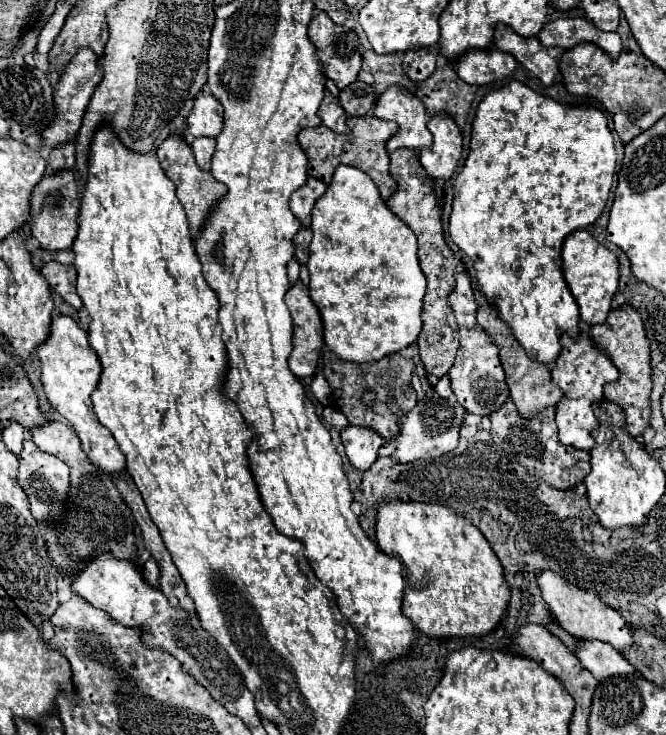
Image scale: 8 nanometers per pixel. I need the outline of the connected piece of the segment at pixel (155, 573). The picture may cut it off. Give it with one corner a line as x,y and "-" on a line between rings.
149,559
149,561
143,565
143,579
145,579
151,587
159,589
159,567
157,567
157,563
155,563
153,559

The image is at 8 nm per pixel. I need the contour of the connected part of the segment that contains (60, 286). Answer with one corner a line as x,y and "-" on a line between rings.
49,261
41,267
41,275
47,279
49,287
59,293
69,305
81,309
81,299
77,295
77,273
71,265
61,265
57,261

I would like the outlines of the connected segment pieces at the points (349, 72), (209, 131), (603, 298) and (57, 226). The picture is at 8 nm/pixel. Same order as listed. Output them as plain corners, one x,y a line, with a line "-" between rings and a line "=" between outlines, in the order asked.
321,11
309,23
309,37
317,47
325,75
333,79
339,89
351,85
361,71
361,53
355,29
333,23
329,15
=
201,95
187,117
187,129
193,137
217,137
223,127
223,107
213,95
=
579,229
571,233
563,243
563,275
569,283
569,289
579,305
581,319
589,325
603,323
611,309
611,301
615,297
619,285
619,263
617,255
607,247
599,245
587,231
=
59,171
53,175
45,175
41,183
33,189
33,219
31,219
31,233
47,251
61,251
73,245
77,235
77,213
79,213
81,191
77,187
73,171

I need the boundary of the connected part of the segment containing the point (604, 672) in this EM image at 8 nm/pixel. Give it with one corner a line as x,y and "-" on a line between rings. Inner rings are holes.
579,641
577,657
597,679
637,673
637,669
617,649
603,641

